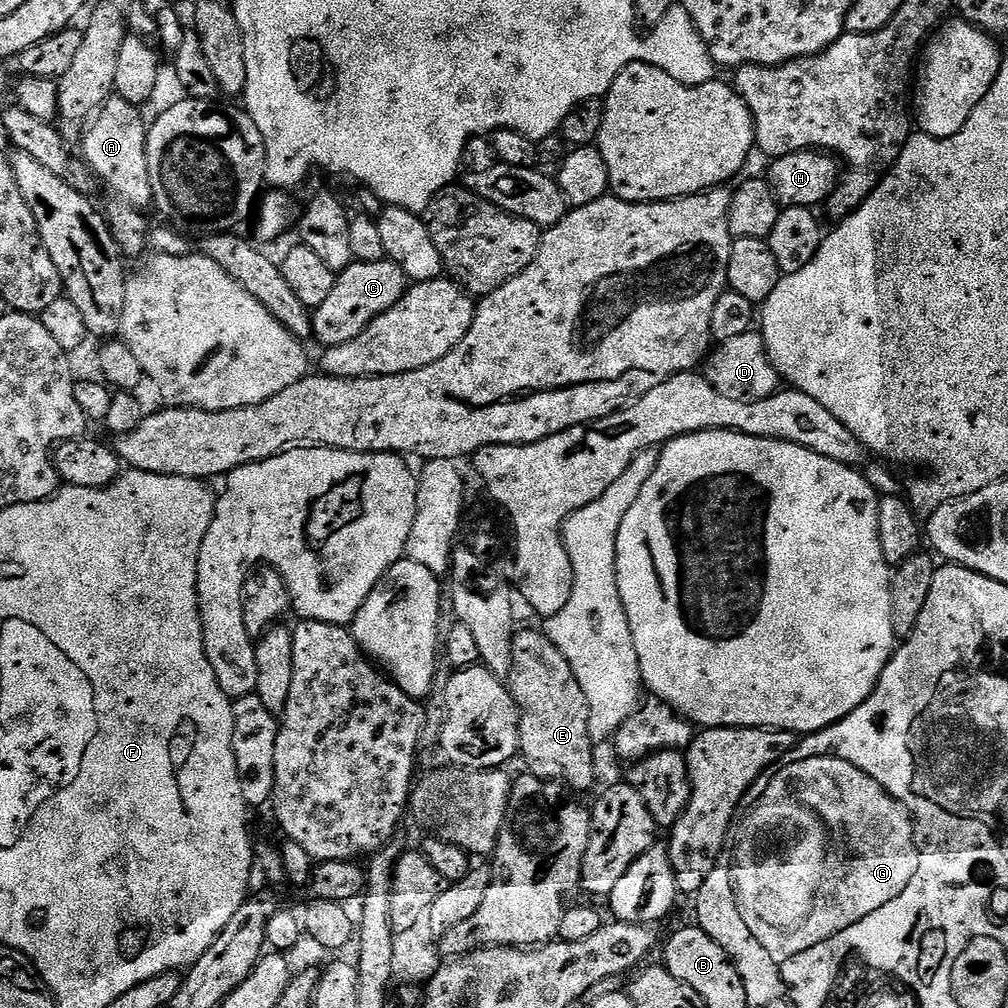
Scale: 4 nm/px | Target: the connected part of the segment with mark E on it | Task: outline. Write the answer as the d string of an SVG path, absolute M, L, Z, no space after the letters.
M528 628L525 632L517 631L512 638L512 669L506 681L508 692L514 698L516 709L520 711L520 751L528 763L527 771L542 780L559 780L567 784L573 793L588 792L596 784L596 752L590 734L590 710L586 702L586 694L582 694L582 686L578 686L578 678L574 678L574 670L570 670L570 662L550 642L547 631Z

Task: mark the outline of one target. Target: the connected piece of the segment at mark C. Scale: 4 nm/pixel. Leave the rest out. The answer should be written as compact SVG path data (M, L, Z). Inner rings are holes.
M387 258L378 262L354 262L346 271L339 273L334 282L334 291L312 312L312 333L314 340L324 348L342 346L350 338L358 338L374 318L386 314L408 291L410 281L393 262Z

